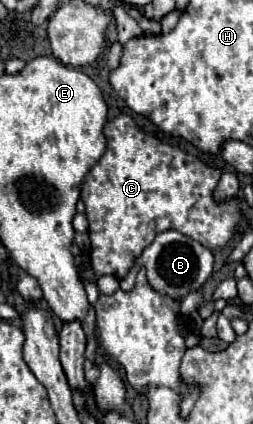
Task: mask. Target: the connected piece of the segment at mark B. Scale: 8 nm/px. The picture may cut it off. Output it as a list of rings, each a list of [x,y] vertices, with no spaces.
[[[165,230],[165,232],[157,234],[157,238],[141,252],[141,256],[137,256],[137,260],[133,262],[129,274],[121,280],[123,290],[133,288],[135,276],[137,276],[141,266],[147,268],[149,284],[155,290],[159,290],[163,294],[169,294],[171,298],[183,298],[189,292],[199,290],[205,284],[205,280],[211,276],[211,272],[213,272],[213,254],[211,254],[209,248],[195,242],[193,238],[189,238],[189,236],[185,236],[177,230]]]

